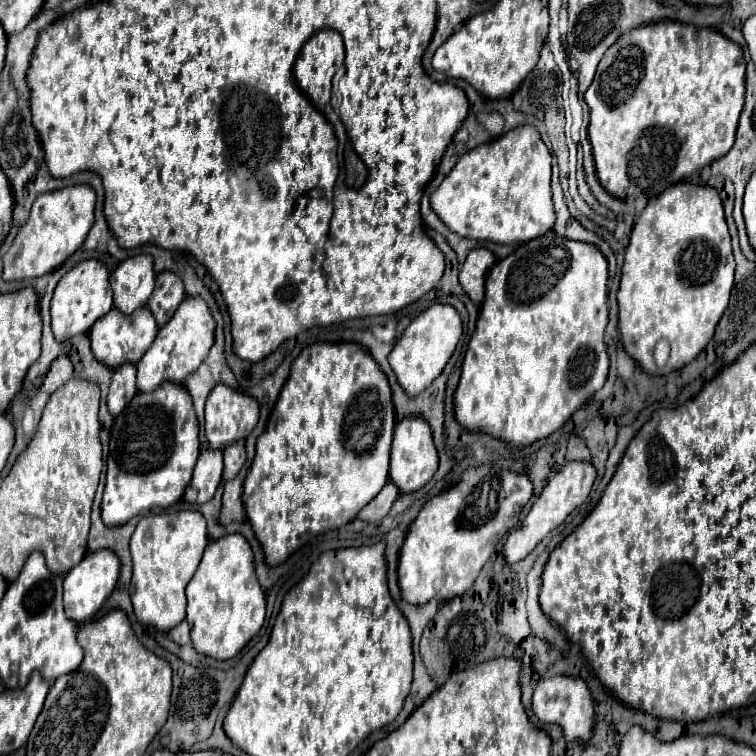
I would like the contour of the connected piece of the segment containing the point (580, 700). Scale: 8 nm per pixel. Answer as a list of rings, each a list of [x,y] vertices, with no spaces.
[[[561,674],[561,676],[539,680],[531,702],[535,716],[541,722],[559,724],[567,740],[581,740],[585,744],[591,738],[591,730],[595,726],[595,710],[593,710],[593,698],[589,694],[589,688],[581,678]]]

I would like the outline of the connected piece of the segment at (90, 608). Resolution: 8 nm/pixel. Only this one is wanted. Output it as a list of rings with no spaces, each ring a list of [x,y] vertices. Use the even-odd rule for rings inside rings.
[[[97,550],[87,554],[67,576],[63,582],[63,602],[65,602],[65,614],[75,624],[87,622],[109,598],[109,594],[115,588],[115,582],[119,578],[119,558],[111,550]]]

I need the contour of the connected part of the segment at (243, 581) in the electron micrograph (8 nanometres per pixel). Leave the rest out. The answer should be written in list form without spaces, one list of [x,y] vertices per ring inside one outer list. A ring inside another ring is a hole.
[[[227,534],[213,540],[186,587],[185,620],[191,626],[191,640],[199,654],[229,660],[261,630],[265,620],[265,594],[253,570],[253,552],[241,534]]]

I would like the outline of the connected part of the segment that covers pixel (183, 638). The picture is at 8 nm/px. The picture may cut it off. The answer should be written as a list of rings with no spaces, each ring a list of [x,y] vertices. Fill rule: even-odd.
[[[185,620],[171,630],[171,638],[173,638],[177,644],[187,644],[187,642],[189,642],[189,626],[187,626]]]

